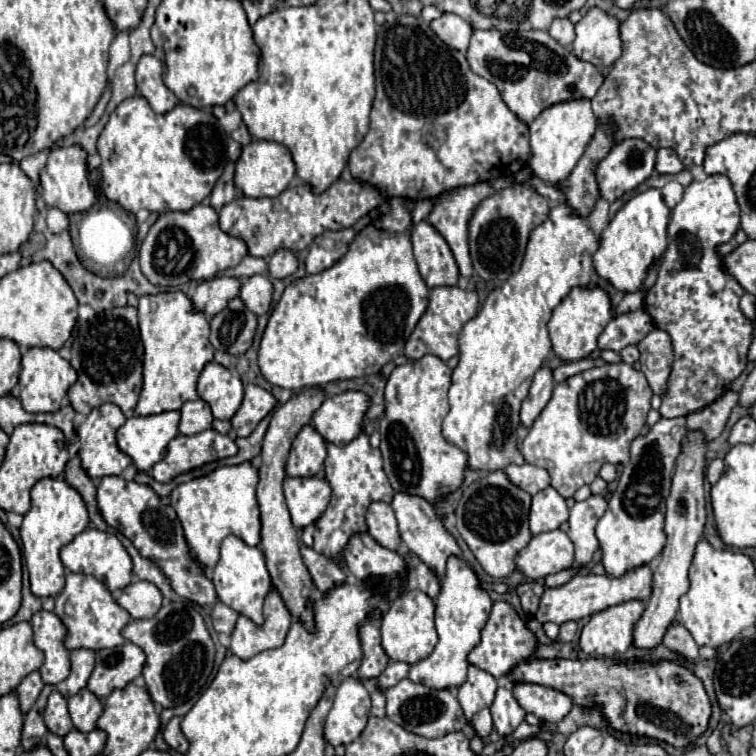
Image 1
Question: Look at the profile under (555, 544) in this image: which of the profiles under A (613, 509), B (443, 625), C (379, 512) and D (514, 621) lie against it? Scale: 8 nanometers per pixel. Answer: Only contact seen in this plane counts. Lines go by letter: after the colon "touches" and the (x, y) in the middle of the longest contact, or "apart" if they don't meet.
A: apart
B: apart
C: apart
D: apart

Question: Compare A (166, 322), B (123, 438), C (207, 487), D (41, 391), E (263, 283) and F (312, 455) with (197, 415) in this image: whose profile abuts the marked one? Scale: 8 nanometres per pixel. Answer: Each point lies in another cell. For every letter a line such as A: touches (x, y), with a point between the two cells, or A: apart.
A: touches (187, 402)
B: touches (178, 423)
C: apart
D: apart
E: apart
F: apart

